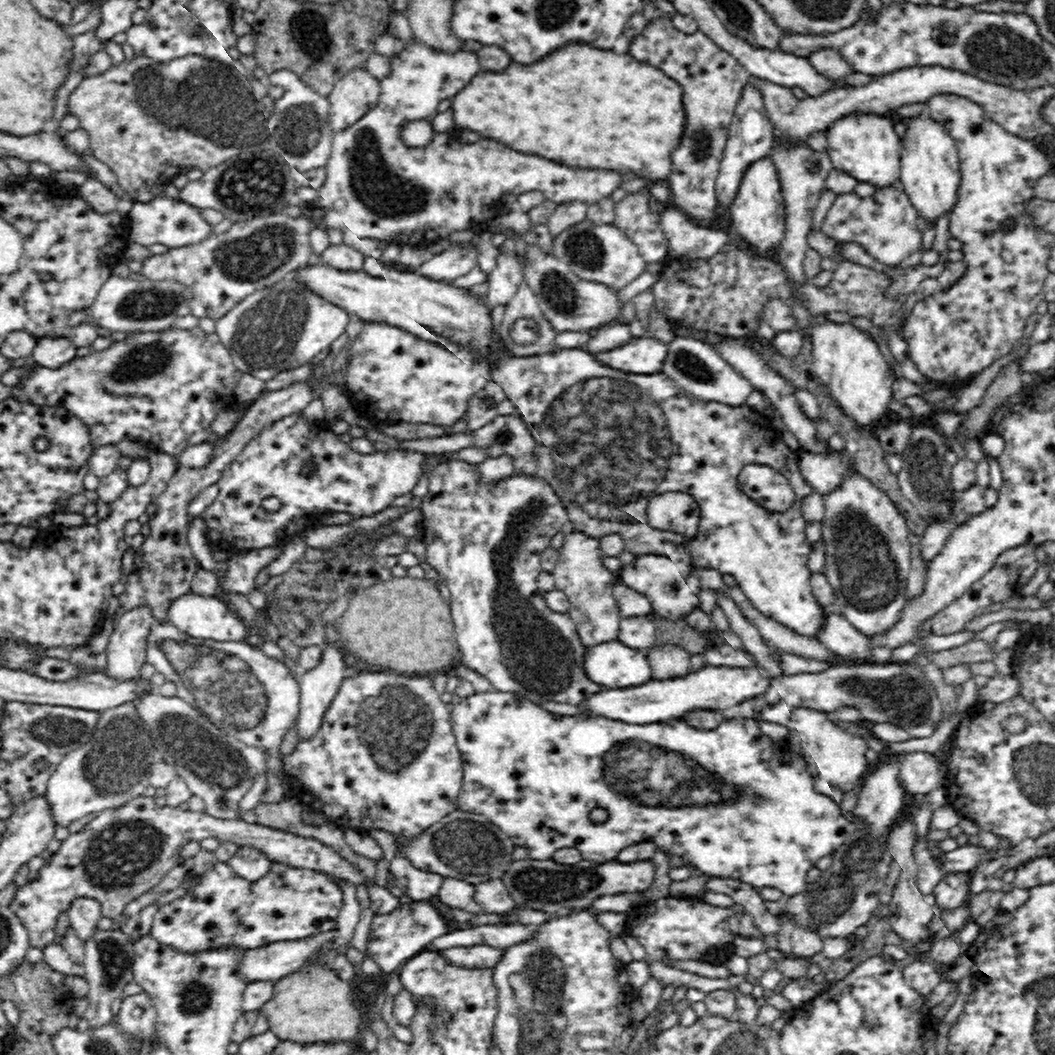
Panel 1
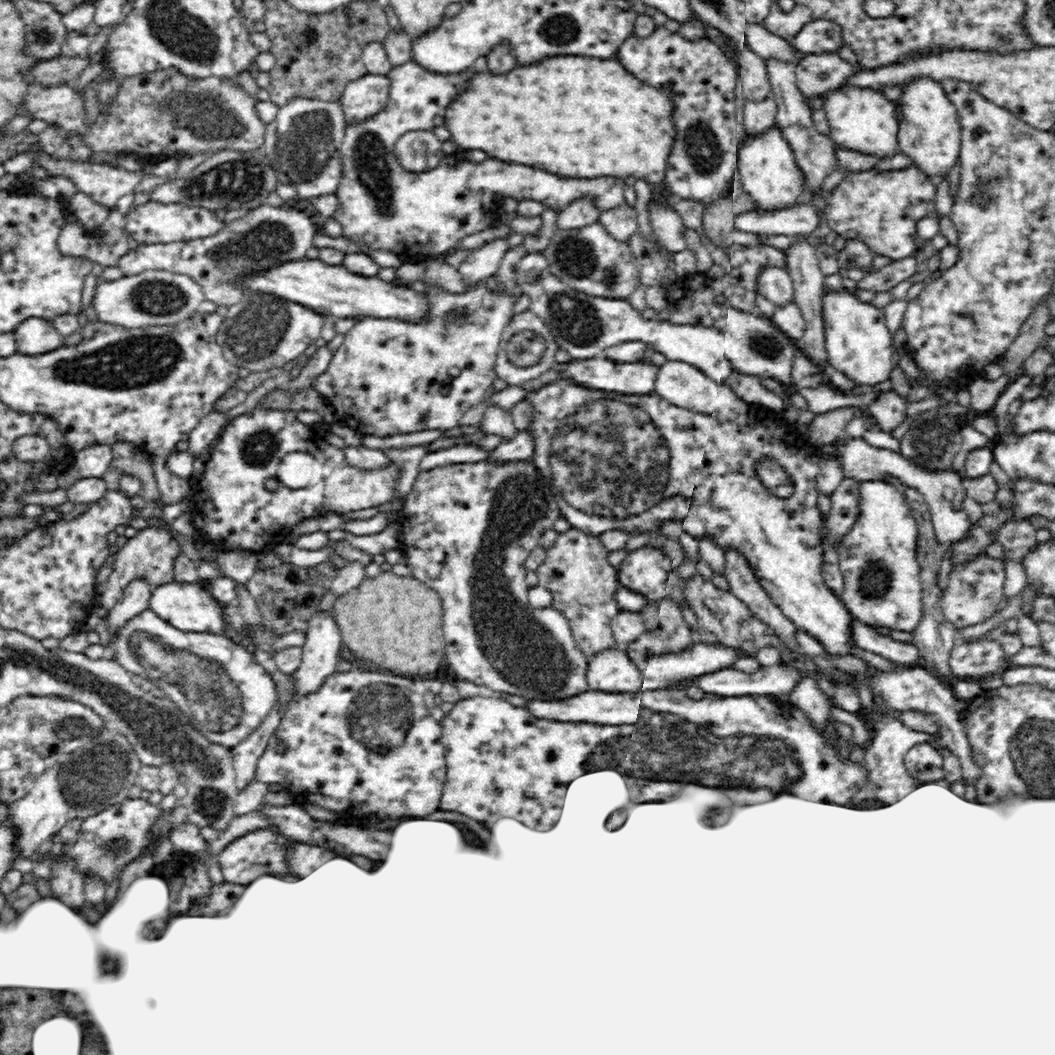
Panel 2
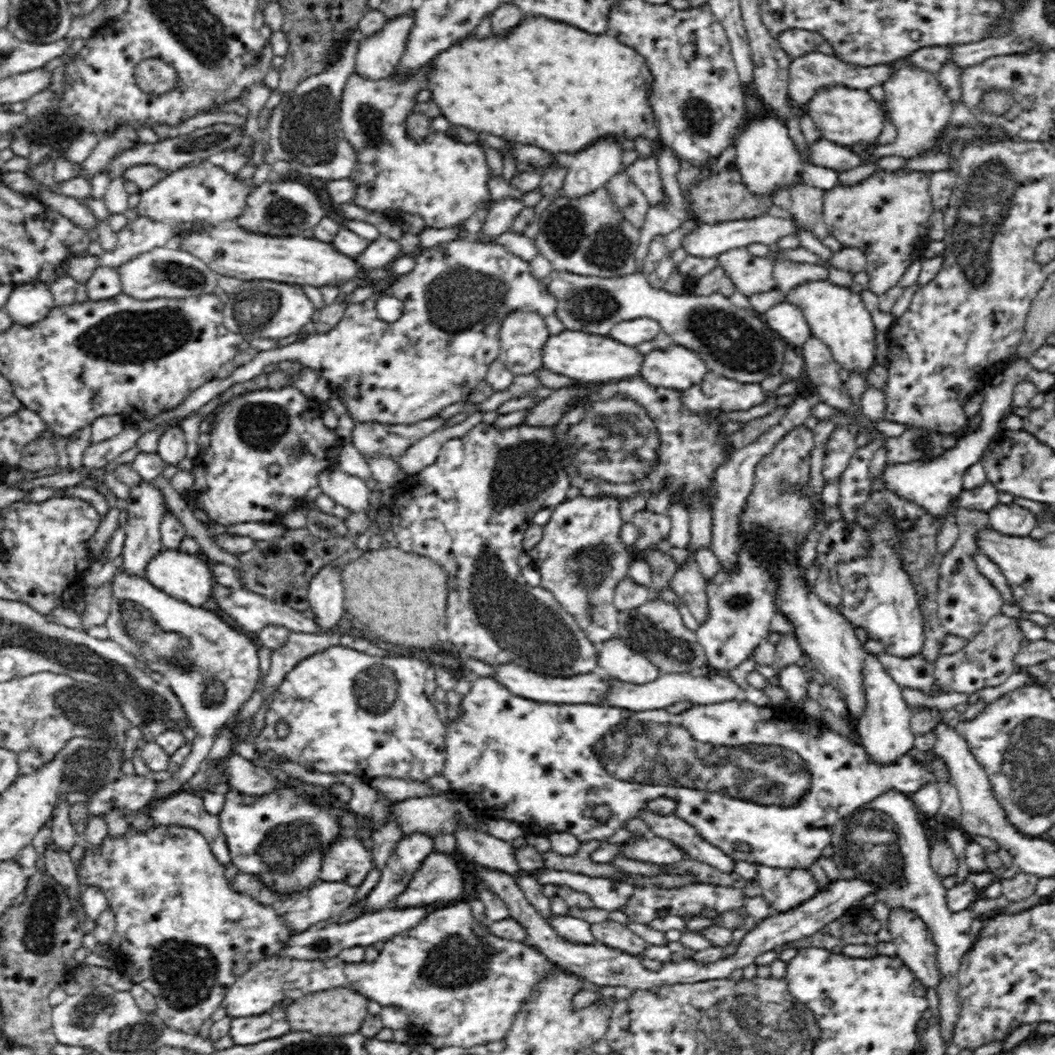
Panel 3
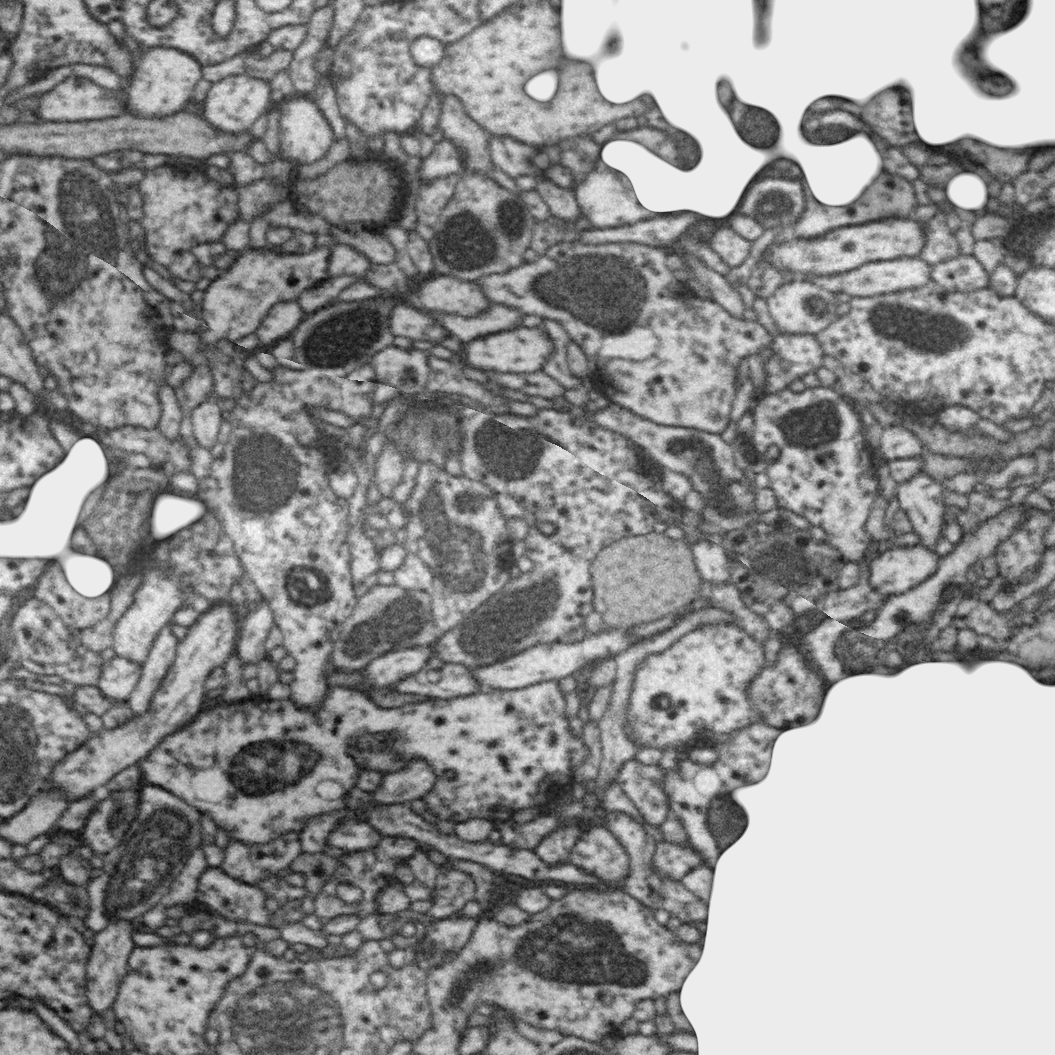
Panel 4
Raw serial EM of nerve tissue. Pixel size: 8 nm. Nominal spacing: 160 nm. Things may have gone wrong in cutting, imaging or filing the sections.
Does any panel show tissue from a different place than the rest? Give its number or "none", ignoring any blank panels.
none

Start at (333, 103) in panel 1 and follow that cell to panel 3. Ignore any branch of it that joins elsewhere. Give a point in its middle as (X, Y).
(379, 55)

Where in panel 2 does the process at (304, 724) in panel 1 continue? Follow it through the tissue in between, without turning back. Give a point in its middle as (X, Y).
(322, 650)

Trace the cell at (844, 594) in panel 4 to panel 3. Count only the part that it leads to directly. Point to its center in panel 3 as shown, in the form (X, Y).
(252, 612)

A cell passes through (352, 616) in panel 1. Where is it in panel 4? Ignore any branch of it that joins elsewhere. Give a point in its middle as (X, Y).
(644, 576)

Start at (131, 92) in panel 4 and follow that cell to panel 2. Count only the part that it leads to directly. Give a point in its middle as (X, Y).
(931, 134)

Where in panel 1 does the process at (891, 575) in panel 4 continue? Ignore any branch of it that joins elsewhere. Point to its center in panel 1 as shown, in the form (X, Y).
(201, 618)

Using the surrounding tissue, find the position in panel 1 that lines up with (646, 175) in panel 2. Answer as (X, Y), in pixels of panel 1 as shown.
(641, 151)

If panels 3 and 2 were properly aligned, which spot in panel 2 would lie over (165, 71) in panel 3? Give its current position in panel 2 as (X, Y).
(163, 86)

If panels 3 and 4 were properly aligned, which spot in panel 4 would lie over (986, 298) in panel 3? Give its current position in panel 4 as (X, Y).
(55, 292)

